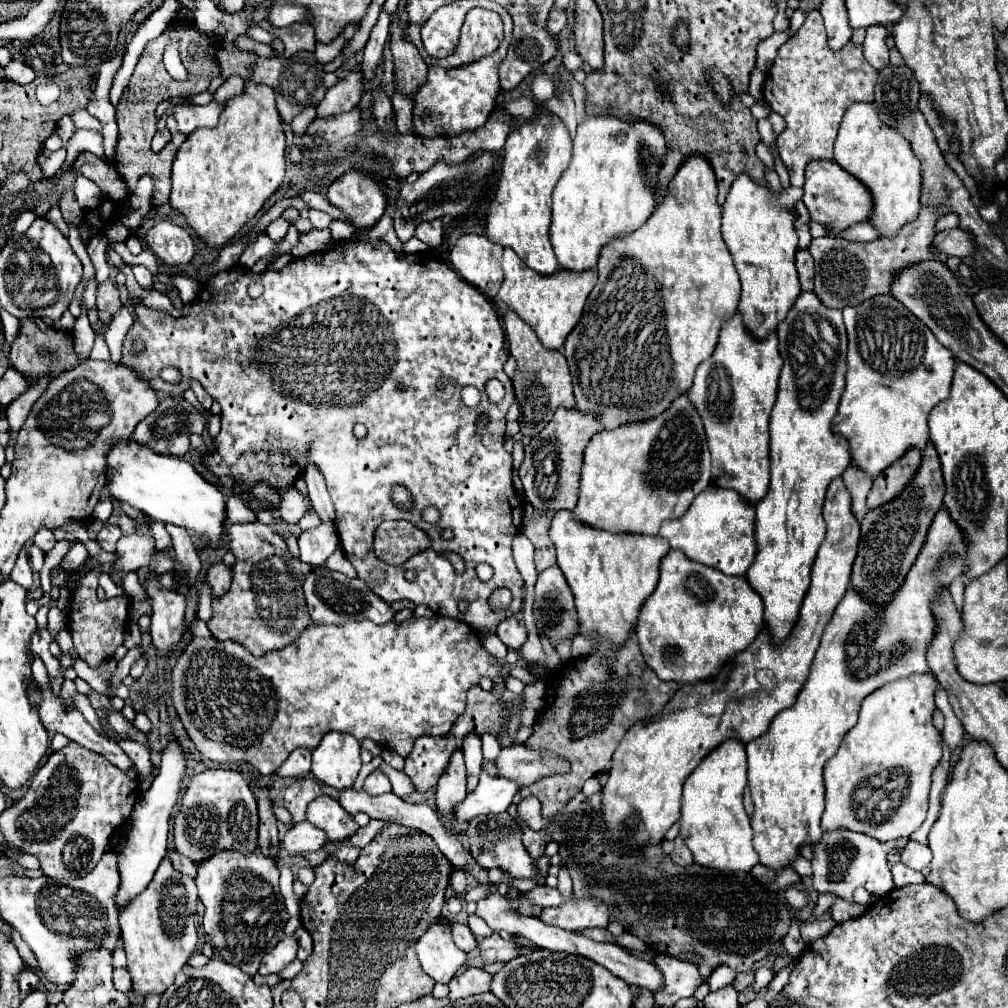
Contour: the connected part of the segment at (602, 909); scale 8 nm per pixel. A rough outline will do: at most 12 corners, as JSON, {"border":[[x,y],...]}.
{"border":[[570,898],[544,908],[542,922],[564,930],[608,926],[596,898]]}

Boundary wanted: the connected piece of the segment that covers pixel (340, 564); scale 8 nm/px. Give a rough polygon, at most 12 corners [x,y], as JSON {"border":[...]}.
{"border":[[338,548],[328,560],[330,570],[338,570],[350,578],[356,576],[354,566]]}

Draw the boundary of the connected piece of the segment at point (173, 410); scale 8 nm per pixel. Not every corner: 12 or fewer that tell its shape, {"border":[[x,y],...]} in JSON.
{"border":[[168,396],[134,430],[158,454],[184,456],[206,414]]}

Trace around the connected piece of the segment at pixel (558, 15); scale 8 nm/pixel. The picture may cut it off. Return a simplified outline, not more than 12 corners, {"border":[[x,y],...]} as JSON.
{"border":[[558,8],[550,10],[548,32],[558,36],[568,24],[568,14]]}

